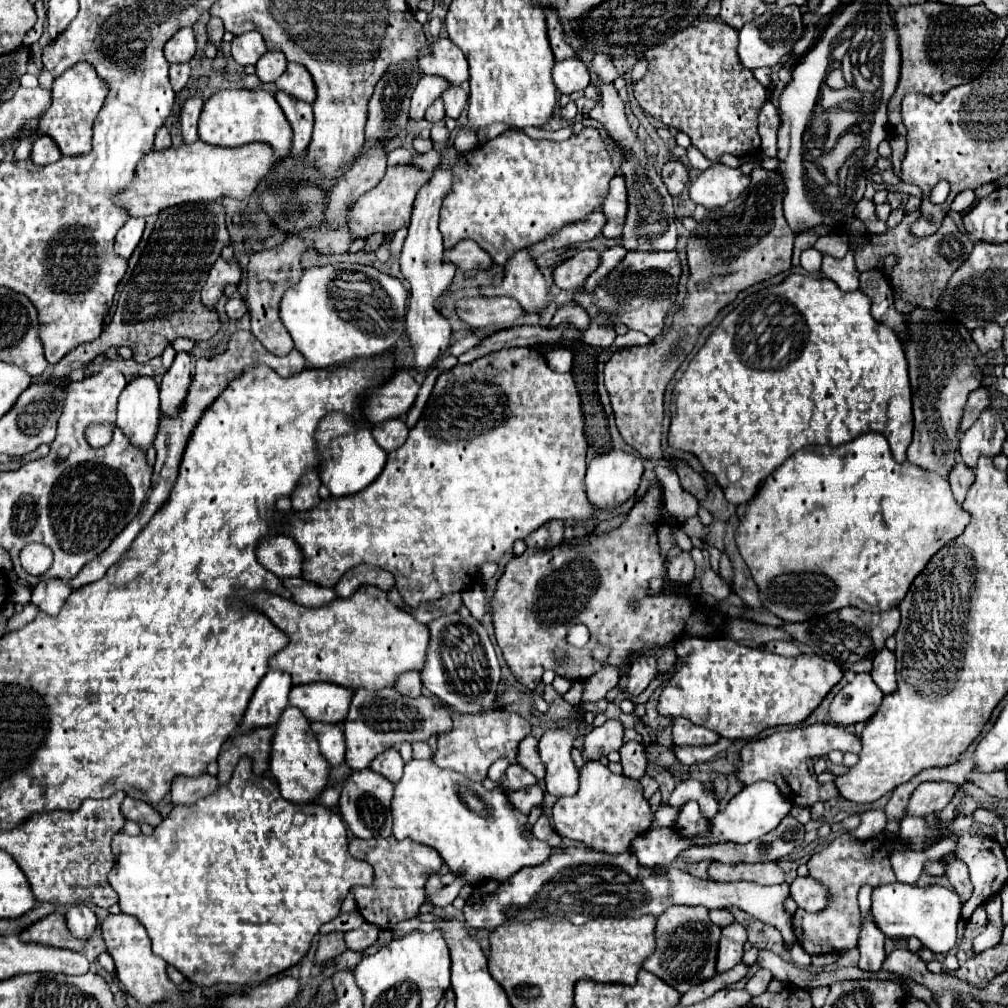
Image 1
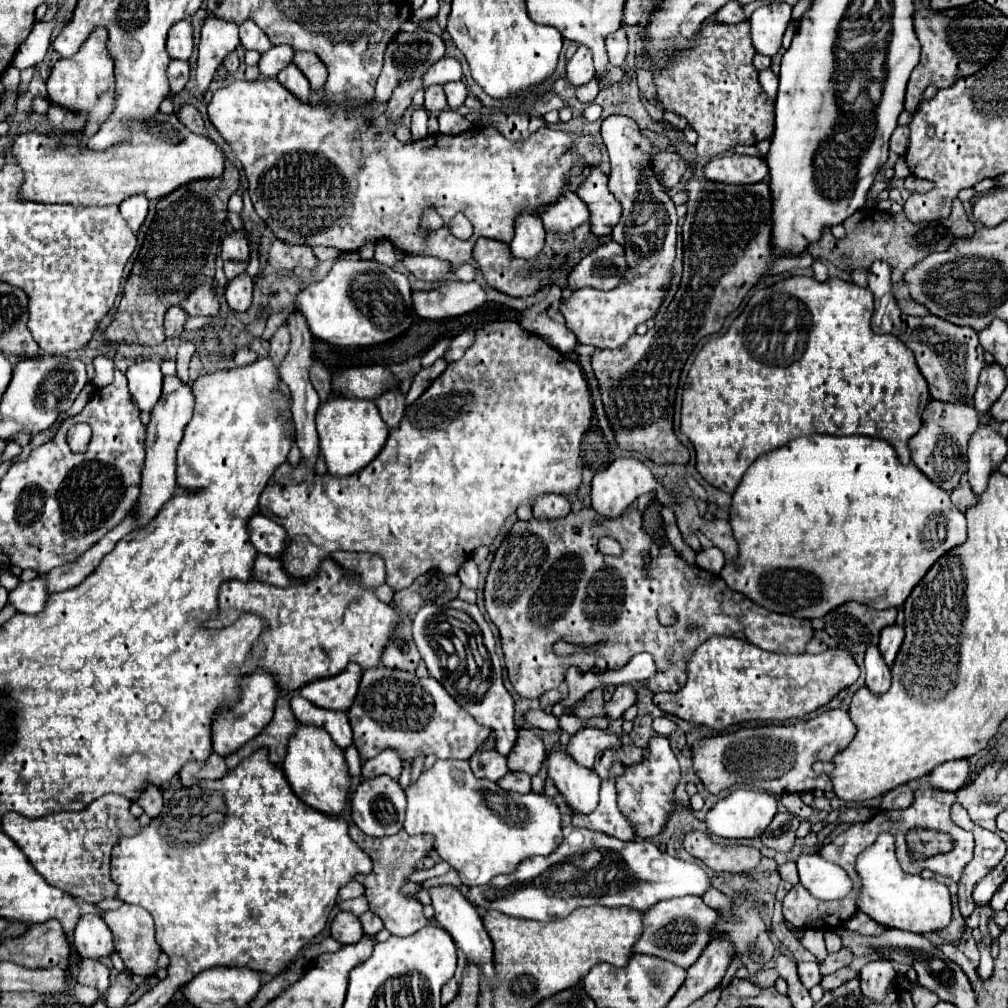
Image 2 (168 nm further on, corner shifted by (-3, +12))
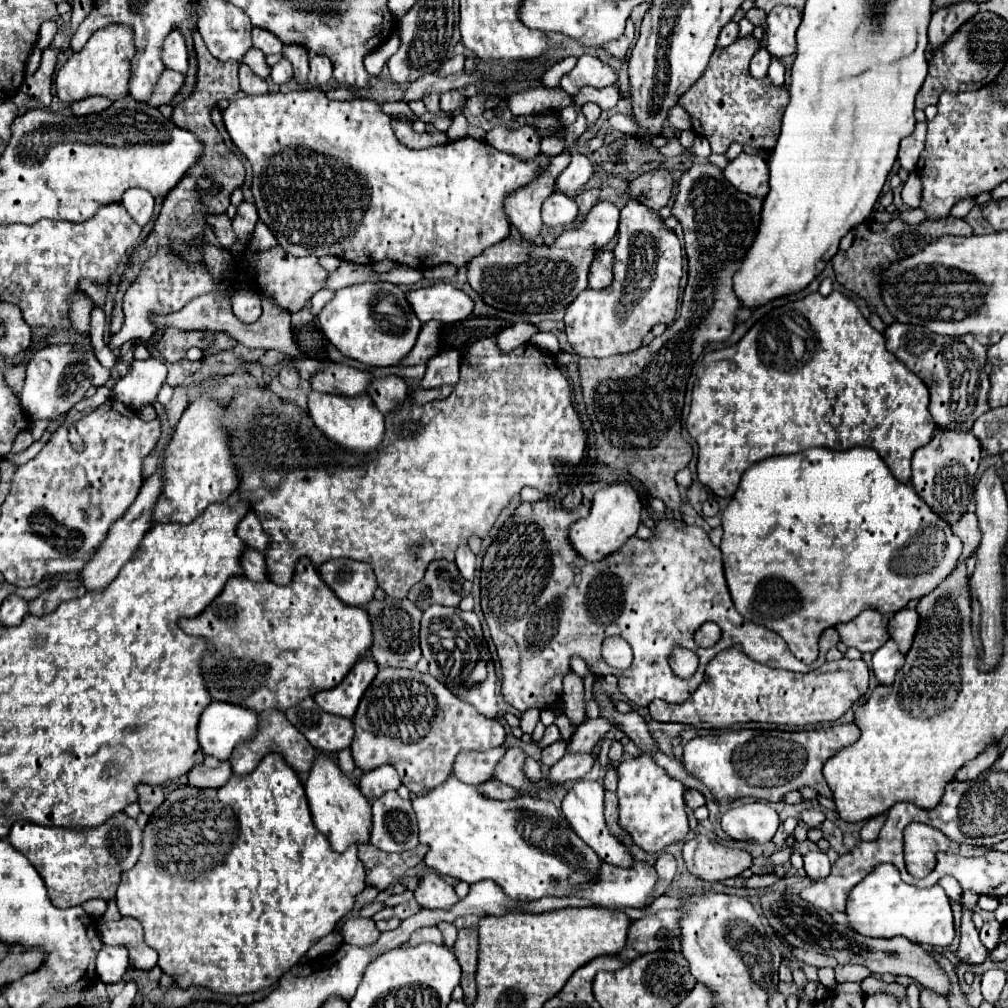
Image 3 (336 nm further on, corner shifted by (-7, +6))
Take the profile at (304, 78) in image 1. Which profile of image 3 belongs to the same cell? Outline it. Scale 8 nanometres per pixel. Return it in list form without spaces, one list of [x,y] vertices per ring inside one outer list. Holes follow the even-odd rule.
[[[314,55],[310,59],[310,73],[308,73],[308,83],[312,87],[326,87],[332,81],[332,63],[326,57]]]

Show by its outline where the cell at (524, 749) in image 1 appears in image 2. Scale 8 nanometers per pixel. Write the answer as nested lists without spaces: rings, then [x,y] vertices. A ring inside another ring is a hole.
[[[530,729],[518,731],[518,741],[508,755],[508,767],[512,771],[524,771],[528,775],[536,775],[542,767],[542,761],[546,757],[544,743],[538,735],[534,735]]]

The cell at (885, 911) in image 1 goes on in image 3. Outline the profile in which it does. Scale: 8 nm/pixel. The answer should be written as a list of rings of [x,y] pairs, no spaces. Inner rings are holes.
[[[890,863],[878,865],[874,873],[870,873],[850,891],[844,913],[848,917],[850,927],[856,933],[868,937],[892,939],[902,935],[908,937],[908,941],[932,947],[946,947],[954,939],[952,909],[944,889],[940,885],[934,885],[930,889],[912,887],[900,879],[898,869]]]

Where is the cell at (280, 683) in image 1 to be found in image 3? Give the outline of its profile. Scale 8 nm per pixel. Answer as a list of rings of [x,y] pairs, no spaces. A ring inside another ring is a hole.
[[[210,703],[198,721],[198,743],[204,755],[226,761],[234,747],[258,729],[258,715],[230,703]]]

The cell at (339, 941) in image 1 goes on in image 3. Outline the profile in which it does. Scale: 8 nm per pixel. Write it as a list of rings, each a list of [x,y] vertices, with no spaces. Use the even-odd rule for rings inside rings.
[[[350,919],[342,925],[342,937],[348,945],[366,947],[378,941],[380,931],[376,929],[376,923],[372,919]]]

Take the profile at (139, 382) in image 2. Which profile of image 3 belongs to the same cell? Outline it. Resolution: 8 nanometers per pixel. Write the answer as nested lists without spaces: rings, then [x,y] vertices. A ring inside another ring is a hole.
[[[154,357],[146,361],[132,361],[128,373],[112,389],[112,397],[138,409],[146,403],[152,403],[166,381],[166,365]]]

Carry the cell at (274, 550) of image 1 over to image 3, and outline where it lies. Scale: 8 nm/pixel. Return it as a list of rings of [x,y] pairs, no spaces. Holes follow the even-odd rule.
[[[254,511],[246,513],[246,517],[242,517],[242,521],[238,523],[238,537],[242,537],[242,541],[246,541],[246,547],[252,547],[256,551],[264,553],[268,547],[268,535],[264,533]]]

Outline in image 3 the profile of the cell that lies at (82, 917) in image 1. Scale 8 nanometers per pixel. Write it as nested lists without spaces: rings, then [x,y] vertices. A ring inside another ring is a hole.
[[[104,945],[102,951],[98,953],[96,971],[98,971],[100,981],[106,983],[106,985],[120,983],[122,975],[126,973],[128,967],[130,967],[130,963],[128,963],[128,949]]]

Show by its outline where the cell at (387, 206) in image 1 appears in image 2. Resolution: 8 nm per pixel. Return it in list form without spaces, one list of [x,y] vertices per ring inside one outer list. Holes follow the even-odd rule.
[[[258,79],[258,81],[234,81],[226,87],[220,87],[218,91],[214,91],[212,95],[212,101],[208,103],[208,117],[212,121],[212,125],[218,129],[218,133],[224,137],[224,141],[230,145],[230,149],[234,151],[234,155],[241,162],[244,173],[246,173],[246,179],[248,179],[248,191],[250,191],[250,199],[254,203],[254,209],[256,213],[266,221],[266,225],[274,231],[274,235],[286,243],[292,243],[292,245],[308,245],[308,247],[314,247],[314,245],[326,245],[326,247],[336,247],[340,251],[356,251],[358,247],[362,247],[364,241],[374,241],[374,239],[392,239],[396,243],[398,249],[402,249],[404,253],[420,253],[424,251],[426,255],[434,255],[434,257],[440,257],[440,259],[446,259],[450,261],[454,267],[470,261],[470,255],[472,255],[472,247],[476,243],[478,237],[488,237],[488,239],[496,239],[496,241],[502,241],[502,243],[510,243],[512,237],[514,237],[514,223],[516,223],[516,215],[520,211],[544,211],[546,207],[550,207],[550,203],[554,203],[558,197],[562,197],[562,191],[568,183],[568,177],[570,177],[570,171],[572,167],[576,167],[580,161],[584,161],[588,167],[594,167],[602,161],[602,151],[600,147],[596,145],[594,137],[592,135],[580,135],[580,133],[568,133],[568,131],[556,131],[556,129],[550,129],[550,127],[542,127],[538,129],[536,133],[532,133],[528,139],[524,141],[510,141],[506,139],[498,129],[494,127],[482,127],[482,125],[474,125],[470,127],[468,131],[460,133],[460,135],[430,135],[422,141],[412,141],[412,143],[400,143],[392,131],[376,131],[368,125],[368,117],[370,117],[370,111],[366,113],[348,113],[344,109],[332,113],[328,111],[324,105],[310,105],[310,103],[302,103],[298,101],[290,91],[286,91],[276,79]],[[424,207],[434,207],[442,219],[444,219],[444,225],[434,231],[434,233],[420,233],[418,231],[418,219],[424,211]],[[456,213],[464,213],[468,217],[468,221],[472,223],[474,227],[474,233],[470,239],[462,241],[462,239],[456,239],[452,237],[452,231],[448,227],[448,223],[452,221],[452,217]]]

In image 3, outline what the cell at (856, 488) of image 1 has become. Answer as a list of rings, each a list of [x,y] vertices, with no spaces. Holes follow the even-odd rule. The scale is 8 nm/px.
[[[812,447],[802,453],[794,455],[780,455],[780,457],[768,457],[764,461],[754,463],[746,473],[742,475],[742,481],[738,485],[738,491],[734,493],[732,501],[722,513],[722,529],[724,537],[720,543],[722,557],[724,557],[724,575],[728,581],[728,589],[732,595],[732,601],[746,617],[748,621],[754,621],[756,625],[764,625],[766,629],[778,633],[790,651],[804,663],[814,663],[818,659],[818,639],[824,629],[836,627],[838,623],[854,619],[864,609],[876,609],[880,613],[896,613],[902,607],[906,607],[912,599],[920,599],[926,593],[934,591],[956,567],[956,561],[962,553],[962,543],[958,537],[952,535],[952,529],[946,521],[942,521],[932,509],[918,497],[918,493],[912,489],[912,485],[898,483],[886,463],[880,459],[880,455],[874,449],[866,447],[854,447],[848,451],[832,451],[826,447]]]

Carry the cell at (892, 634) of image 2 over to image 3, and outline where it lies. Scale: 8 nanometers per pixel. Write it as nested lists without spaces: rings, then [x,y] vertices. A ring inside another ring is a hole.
[[[908,607],[894,613],[890,619],[890,625],[888,625],[888,633],[898,643],[902,653],[908,653],[916,629],[918,629],[918,611],[908,609]]]

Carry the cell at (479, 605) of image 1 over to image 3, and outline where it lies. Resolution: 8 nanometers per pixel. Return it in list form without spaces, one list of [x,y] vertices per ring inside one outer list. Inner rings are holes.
[[[464,545],[456,551],[456,565],[458,565],[462,577],[468,581],[472,581],[472,577],[474,577],[474,563],[476,563],[476,555],[470,551],[468,545]]]

